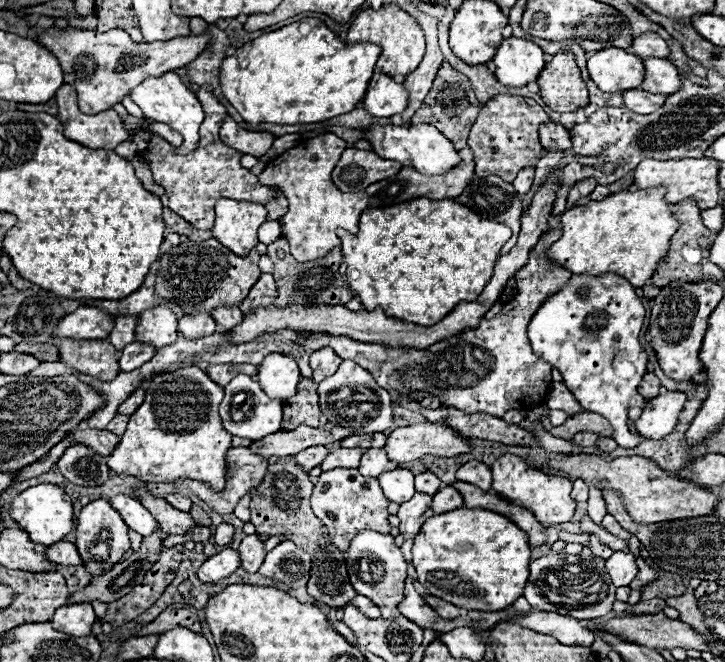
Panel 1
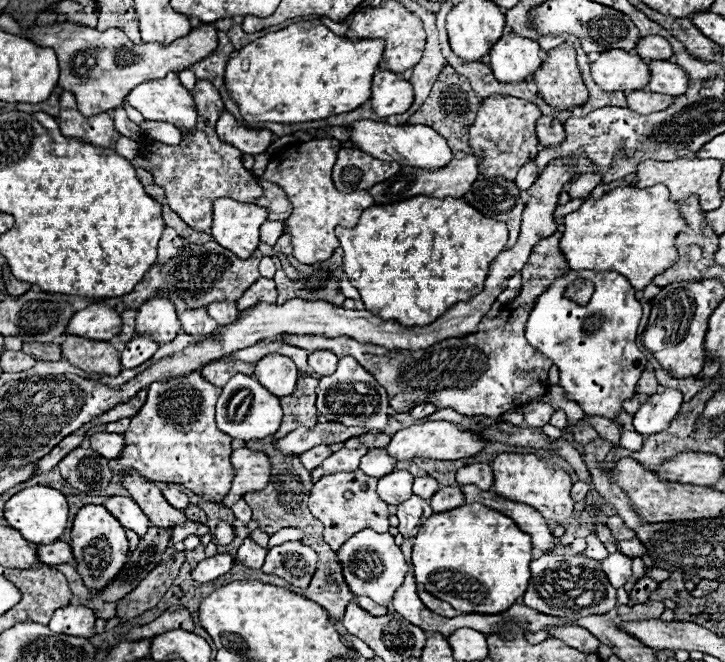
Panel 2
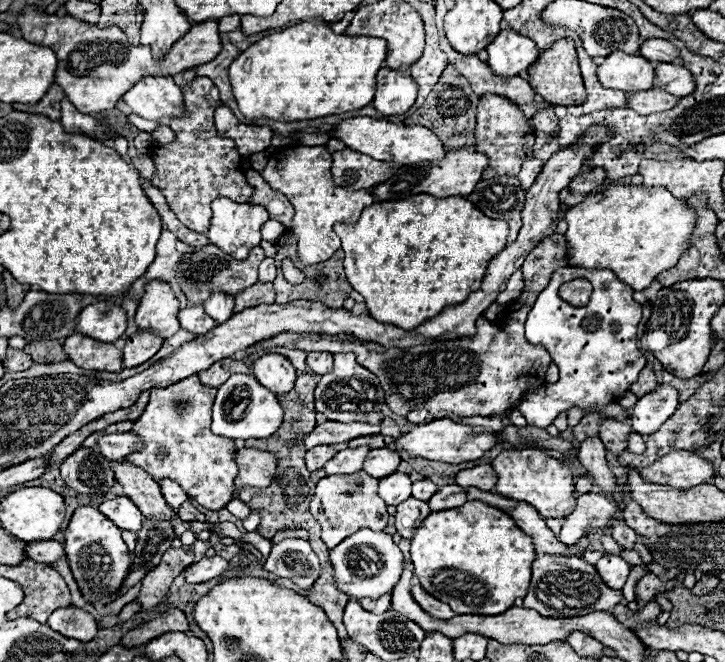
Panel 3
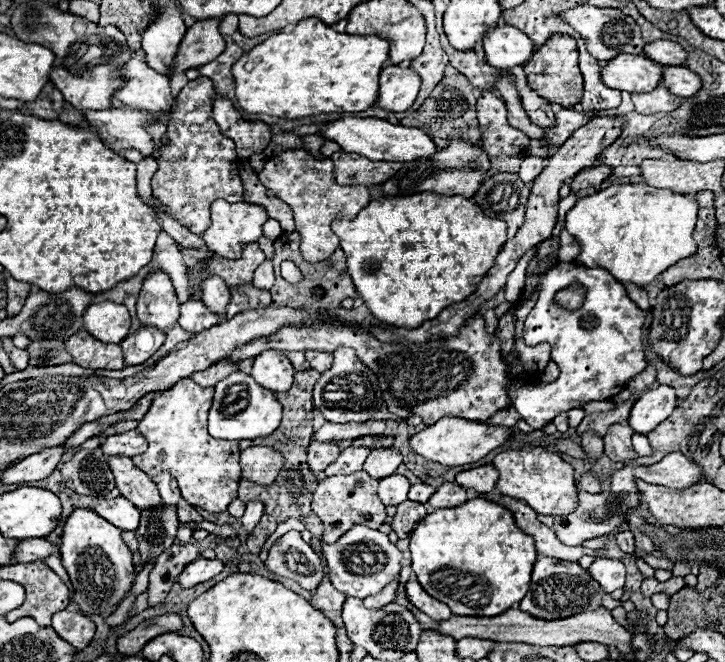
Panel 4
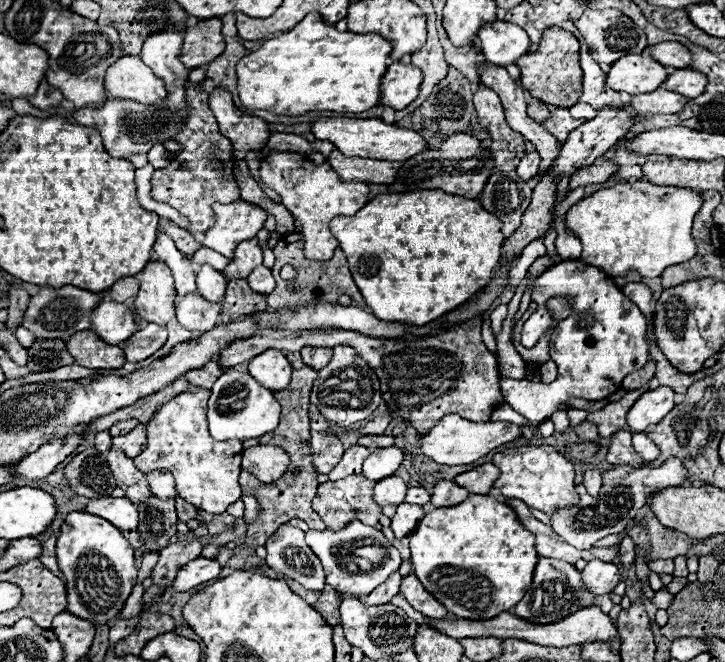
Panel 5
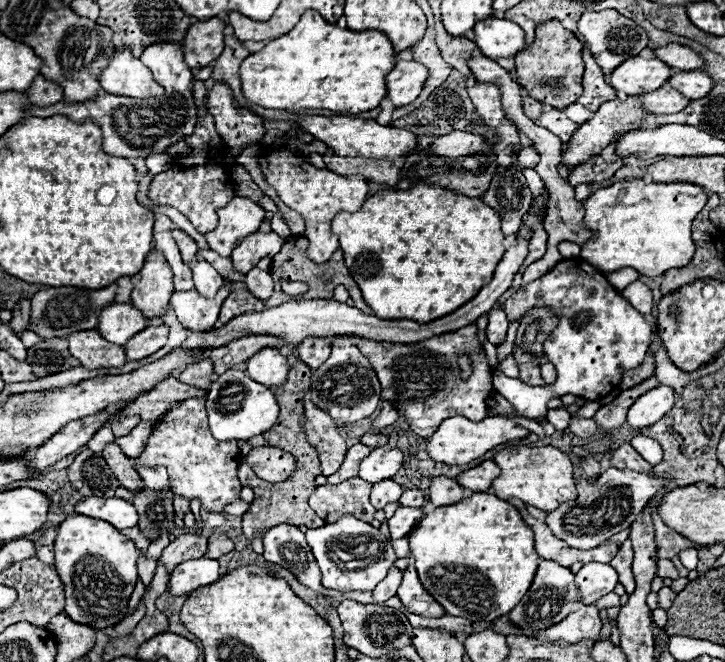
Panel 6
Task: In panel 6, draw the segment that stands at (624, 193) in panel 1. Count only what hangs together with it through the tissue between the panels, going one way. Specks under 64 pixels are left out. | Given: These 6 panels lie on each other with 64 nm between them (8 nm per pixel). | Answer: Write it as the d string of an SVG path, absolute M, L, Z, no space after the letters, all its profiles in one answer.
M632 178L632 180L616 182L608 188L600 188L584 202L586 208L584 224L592 230L596 238L582 248L580 258L592 264L594 268L598 268L600 272L634 268L644 276L662 276L666 270L686 266L694 254L694 242L690 236L692 220L706 206L706 200L708 200L708 192L690 182L664 184L664 182L646 182L642 178Z

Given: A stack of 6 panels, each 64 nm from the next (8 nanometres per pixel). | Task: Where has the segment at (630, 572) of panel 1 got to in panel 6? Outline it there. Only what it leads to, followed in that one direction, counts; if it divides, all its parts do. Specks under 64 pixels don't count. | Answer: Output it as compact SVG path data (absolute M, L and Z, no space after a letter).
M584 564L576 574L578 602L592 606L618 584L618 574L608 564Z

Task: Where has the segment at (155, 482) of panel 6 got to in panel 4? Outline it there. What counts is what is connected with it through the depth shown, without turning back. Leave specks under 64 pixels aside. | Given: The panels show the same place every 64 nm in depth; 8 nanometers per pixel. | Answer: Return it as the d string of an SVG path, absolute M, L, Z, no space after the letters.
M156 474L156 476L152 476L152 480L156 482L156 488L158 488L164 504L178 504L178 500L182 496L176 486L176 480L170 474Z

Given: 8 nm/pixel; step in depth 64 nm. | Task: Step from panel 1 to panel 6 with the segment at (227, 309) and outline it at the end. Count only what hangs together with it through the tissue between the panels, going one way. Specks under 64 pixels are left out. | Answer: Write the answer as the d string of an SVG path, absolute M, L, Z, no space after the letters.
M198 258L194 262L192 272L194 272L194 286L196 286L196 290L200 294L208 296L208 298L212 298L220 290L220 286L224 286L224 278L204 258Z

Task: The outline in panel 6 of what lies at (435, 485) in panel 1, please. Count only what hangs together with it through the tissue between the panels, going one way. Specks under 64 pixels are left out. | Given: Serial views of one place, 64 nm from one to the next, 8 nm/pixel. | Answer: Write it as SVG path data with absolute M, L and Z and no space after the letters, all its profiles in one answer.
M404 490L400 496L400 506L412 506L412 508L420 508L424 504L424 494L420 490Z

